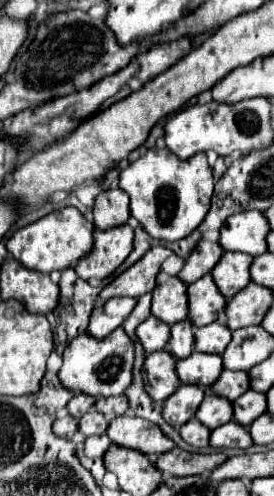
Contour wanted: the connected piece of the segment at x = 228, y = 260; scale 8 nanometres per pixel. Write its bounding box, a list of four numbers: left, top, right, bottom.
[210,253,252,299]

